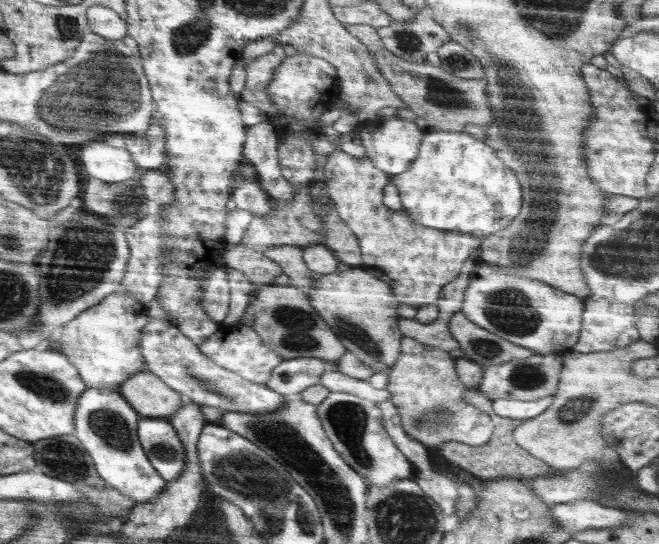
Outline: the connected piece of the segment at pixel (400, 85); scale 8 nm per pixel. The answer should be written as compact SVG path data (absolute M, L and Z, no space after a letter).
M345 25L371 52L380 74L391 84L392 90L404 101L405 106L416 115L416 127L429 131L464 132L464 126L490 126L494 120L487 103L487 82L485 79L464 79L444 72L428 60L410 63L392 54L380 38L377 28L368 25Z

